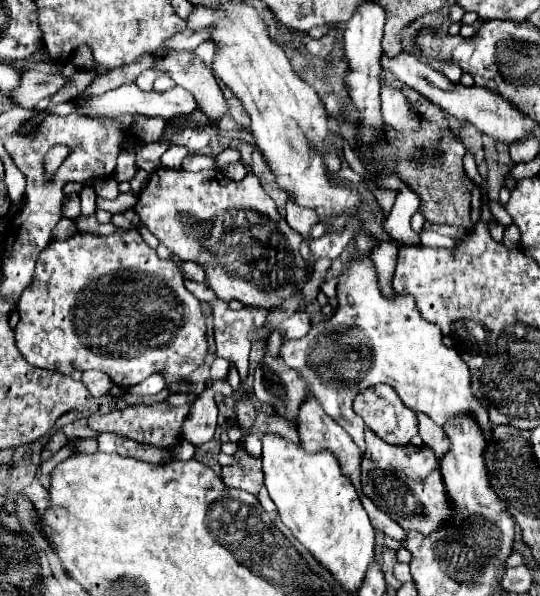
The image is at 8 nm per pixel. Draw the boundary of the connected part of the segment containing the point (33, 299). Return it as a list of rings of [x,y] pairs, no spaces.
[[[116,229],[110,235],[92,235],[92,233],[76,233],[66,241],[56,241],[52,239],[44,251],[38,255],[36,261],[36,281],[24,289],[24,293],[20,295],[18,301],[18,313],[20,313],[20,323],[16,331],[16,343],[20,353],[24,355],[24,359],[28,359],[28,363],[36,365],[36,367],[48,367],[50,371],[64,371],[64,375],[72,375],[74,371],[88,371],[88,369],[100,369],[104,371],[114,385],[128,389],[132,385],[142,383],[146,377],[154,375],[154,373],[162,373],[168,387],[184,381],[192,371],[198,369],[198,365],[204,361],[206,353],[208,353],[208,331],[206,331],[206,317],[202,311],[200,301],[184,287],[184,279],[182,279],[182,271],[178,269],[178,265],[172,259],[160,259],[156,255],[156,251],[152,247],[146,245],[146,241],[142,239],[138,229]]]

